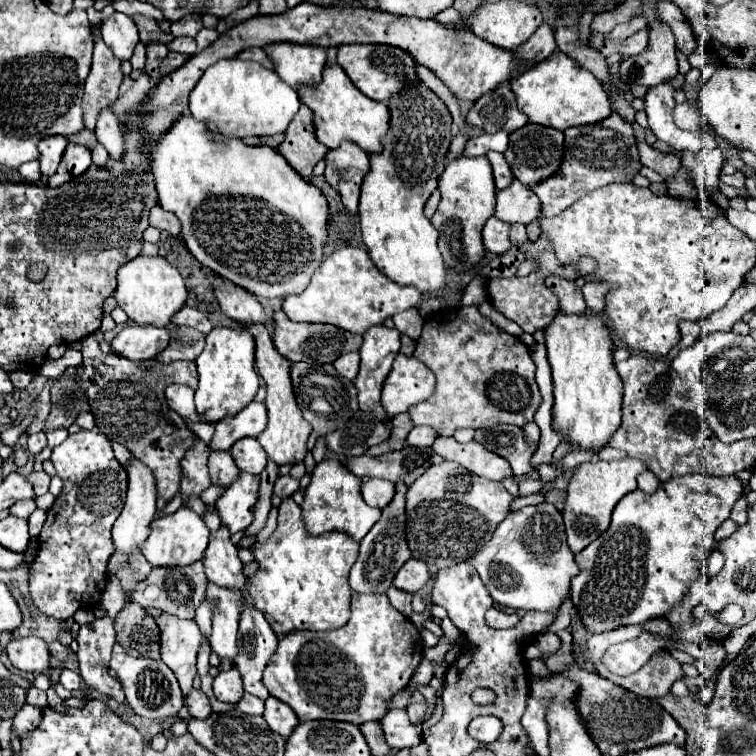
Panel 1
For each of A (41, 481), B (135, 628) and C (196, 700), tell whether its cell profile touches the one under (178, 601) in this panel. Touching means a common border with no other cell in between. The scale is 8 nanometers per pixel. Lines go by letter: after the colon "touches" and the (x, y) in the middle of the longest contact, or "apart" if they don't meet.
A: apart
B: touches (135, 602)
C: apart

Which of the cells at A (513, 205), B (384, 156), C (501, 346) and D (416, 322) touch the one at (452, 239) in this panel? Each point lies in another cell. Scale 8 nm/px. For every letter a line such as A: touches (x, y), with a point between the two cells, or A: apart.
A: touches (495, 203)
B: touches (437, 243)
C: apart
D: apart

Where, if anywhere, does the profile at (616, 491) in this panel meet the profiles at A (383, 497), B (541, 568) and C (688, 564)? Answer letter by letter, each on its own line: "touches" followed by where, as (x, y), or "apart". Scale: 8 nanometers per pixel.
A: apart
B: touches (566, 534)
C: touches (609, 523)

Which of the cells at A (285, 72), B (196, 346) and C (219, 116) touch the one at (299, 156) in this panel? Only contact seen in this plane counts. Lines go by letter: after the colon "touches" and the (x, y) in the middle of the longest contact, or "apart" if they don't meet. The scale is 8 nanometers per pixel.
A: apart
B: apart
C: touches (292, 118)

